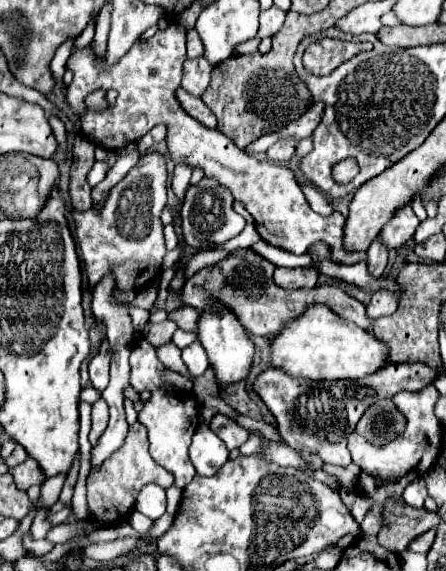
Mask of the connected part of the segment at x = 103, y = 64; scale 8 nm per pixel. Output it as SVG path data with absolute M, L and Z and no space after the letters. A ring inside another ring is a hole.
M171 24L165 30L157 30L149 40L139 38L131 46L129 54L125 54L115 64L109 64L105 56L95 56L91 52L91 44L75 50L65 64L65 68L73 72L73 82L67 88L67 102L79 116L83 136L107 150L119 150L129 142L137 142L153 126L165 124L169 130L167 146L175 164L187 162L191 168L201 166L207 176L213 176L223 186L227 186L235 200L239 200L255 218L255 228L265 242L289 250L297 256L305 254L315 242L325 242L331 248L331 258L339 264L355 264L359 260L367 262L363 252L343 250L343 214L333 212L329 216L321 216L313 212L305 194L295 182L295 174L289 168L249 156L219 130L209 130L185 114L175 96L177 88L181 86L185 60L185 28L181 24ZM97 88L115 88L118 96L112 109L91 114L85 110L83 100Z

